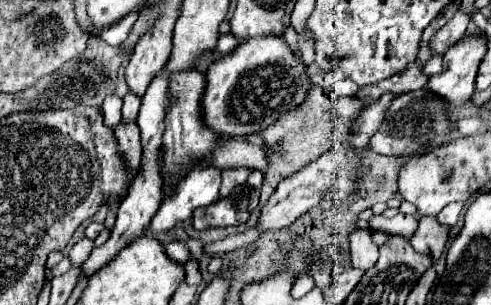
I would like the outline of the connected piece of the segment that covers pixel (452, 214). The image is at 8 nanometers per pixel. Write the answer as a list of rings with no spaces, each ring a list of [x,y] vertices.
[[[452,202],[452,204],[448,204],[448,206],[438,214],[438,222],[440,222],[440,224],[446,224],[446,226],[450,226],[450,228],[456,226],[462,208],[464,208],[464,204],[460,204],[460,202]]]

